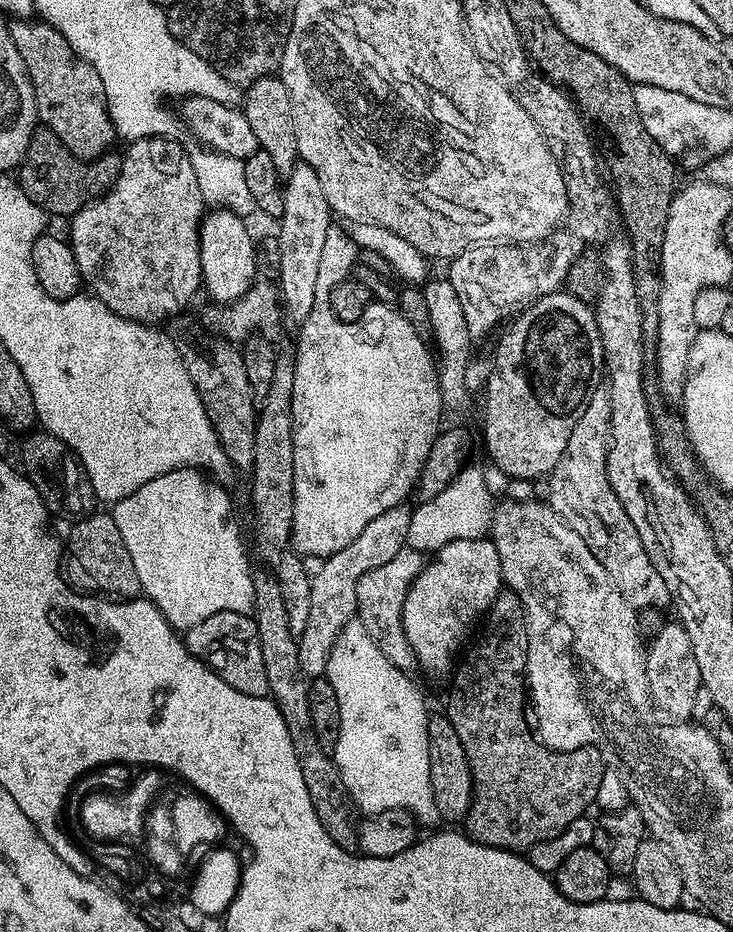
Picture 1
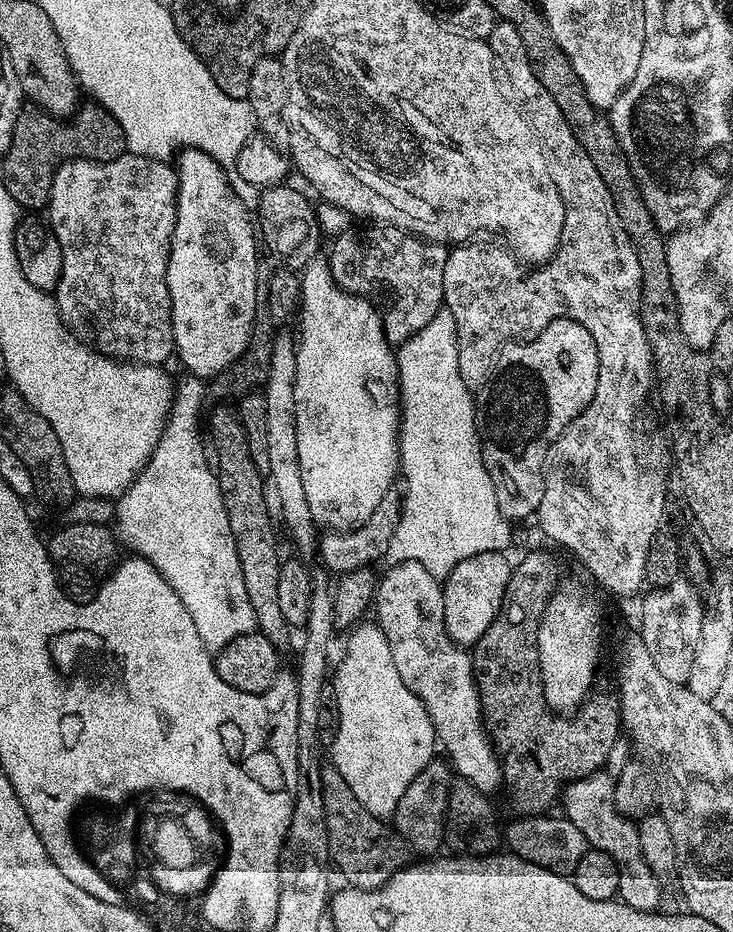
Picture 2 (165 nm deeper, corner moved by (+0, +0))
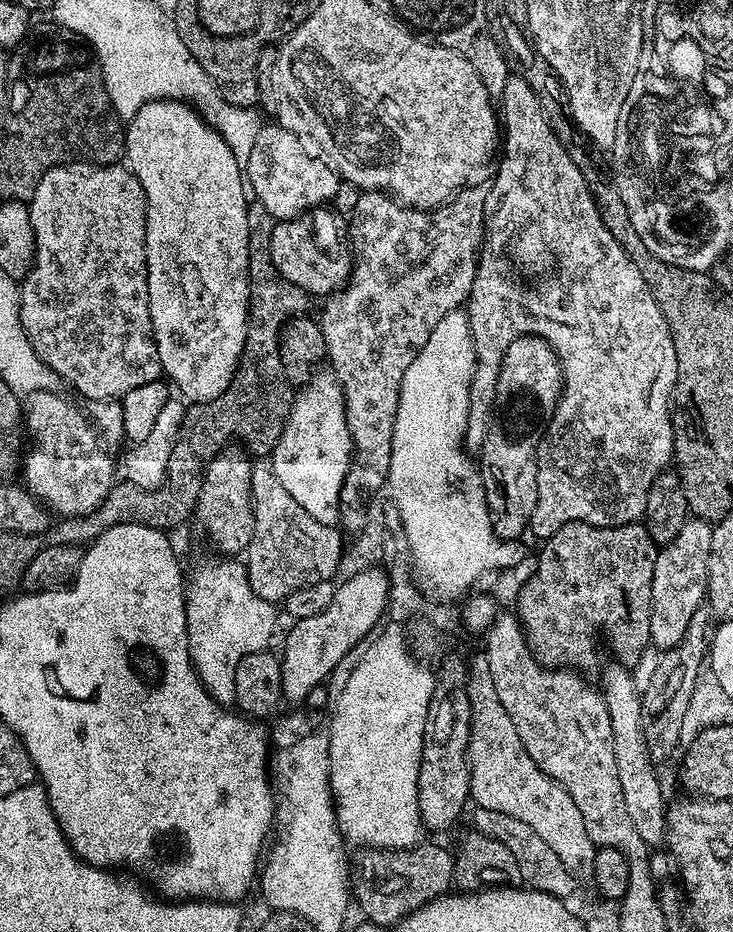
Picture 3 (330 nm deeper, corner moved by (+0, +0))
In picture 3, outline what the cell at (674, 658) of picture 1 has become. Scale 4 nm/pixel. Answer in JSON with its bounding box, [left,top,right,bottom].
[650,518,712,650]

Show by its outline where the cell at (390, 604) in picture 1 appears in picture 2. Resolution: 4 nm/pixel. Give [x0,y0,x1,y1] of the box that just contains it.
[374,562,502,794]

